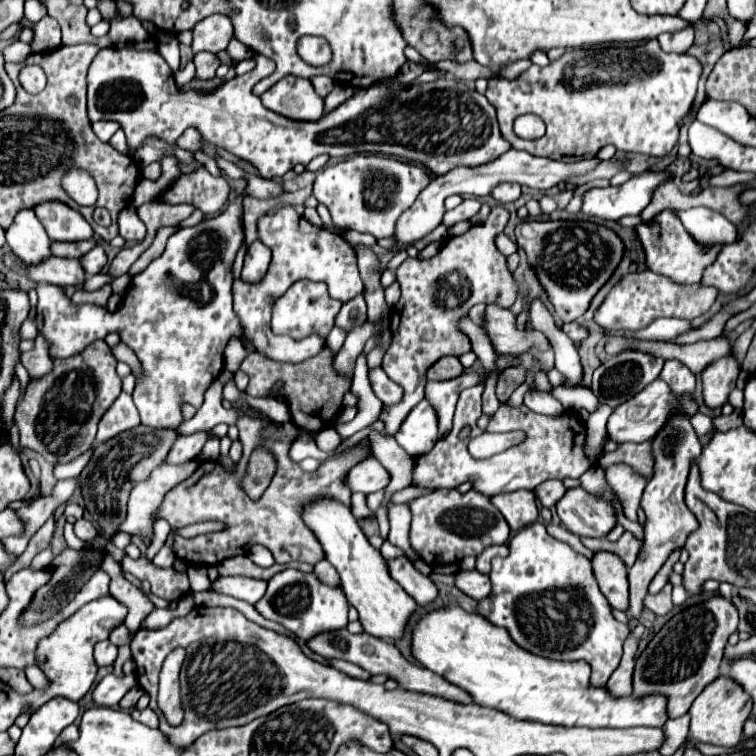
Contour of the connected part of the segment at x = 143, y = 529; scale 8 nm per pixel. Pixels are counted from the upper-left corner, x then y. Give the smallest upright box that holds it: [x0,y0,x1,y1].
[118,460,198,538]

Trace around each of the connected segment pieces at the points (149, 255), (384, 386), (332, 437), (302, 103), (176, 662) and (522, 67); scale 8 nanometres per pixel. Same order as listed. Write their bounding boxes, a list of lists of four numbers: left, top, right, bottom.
[[128,228,178,278],[368,368,402,404],[316,428,342,452],[260,76,324,122],[158,648,184,726],[501,60,532,80]]

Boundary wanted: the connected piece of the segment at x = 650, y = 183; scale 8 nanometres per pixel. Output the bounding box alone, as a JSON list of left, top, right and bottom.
[582,170,672,220]

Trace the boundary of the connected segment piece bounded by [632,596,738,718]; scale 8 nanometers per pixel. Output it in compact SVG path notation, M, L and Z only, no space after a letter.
M722 596L706 600L702 606L690 606L678 612L664 628L650 640L644 654L636 658L632 674L632 696L664 694L668 700L668 718L688 712L696 696L720 676L720 664L724 660L724 648L728 636L738 628L736 608Z

